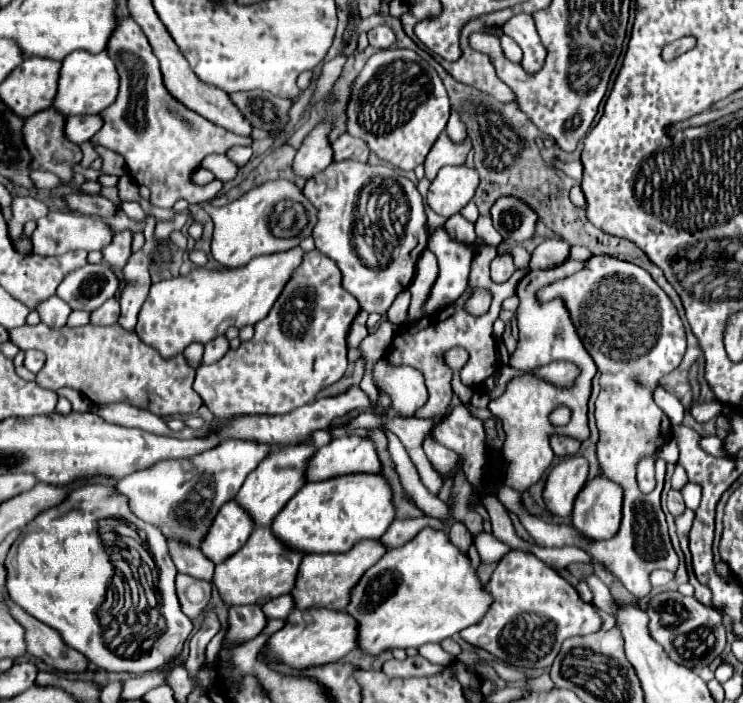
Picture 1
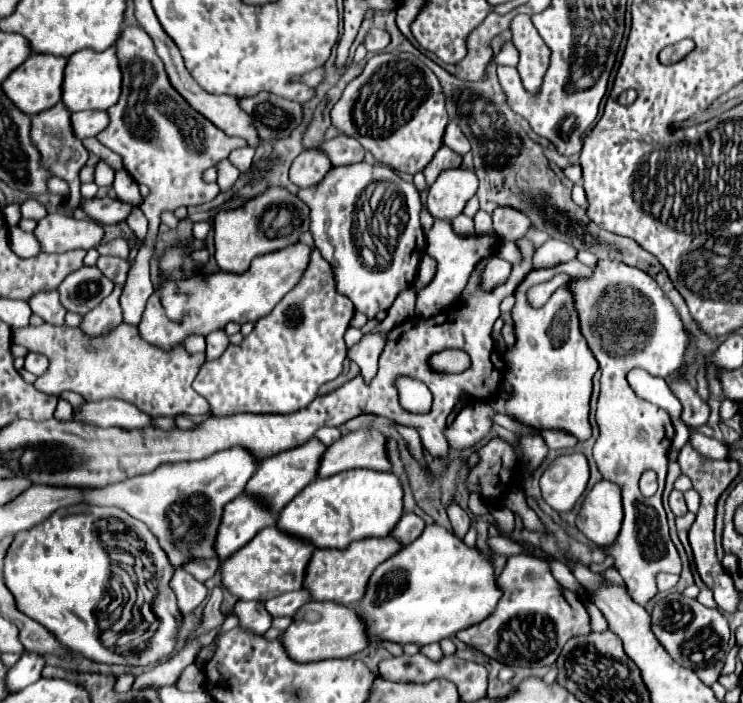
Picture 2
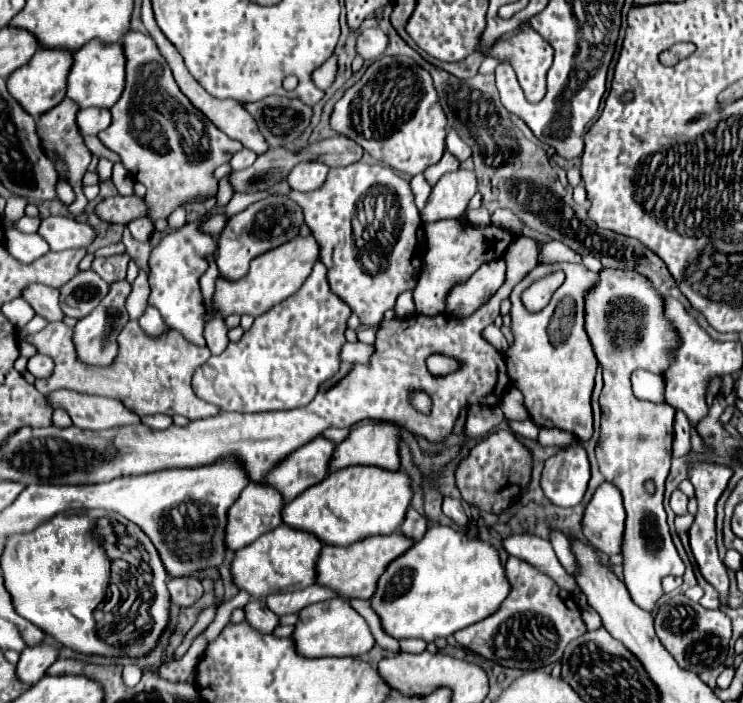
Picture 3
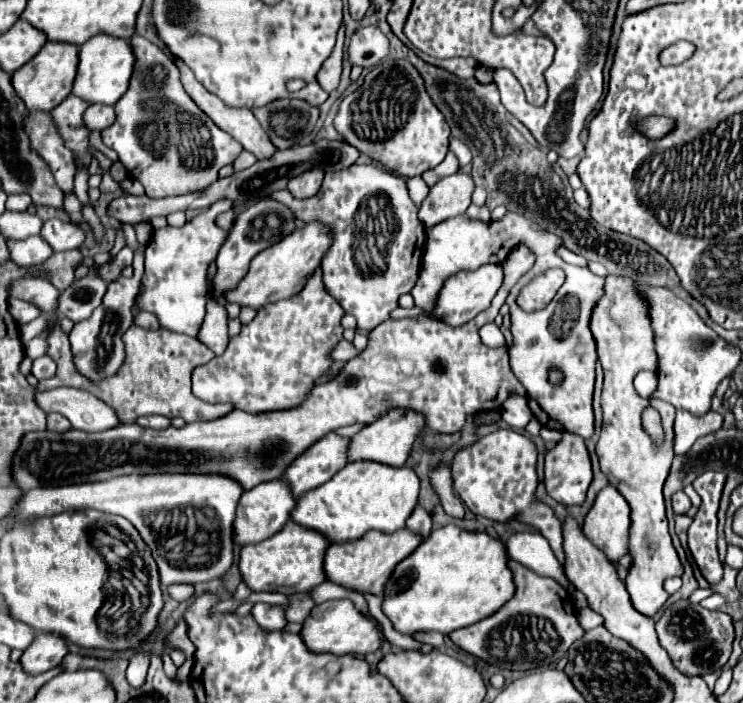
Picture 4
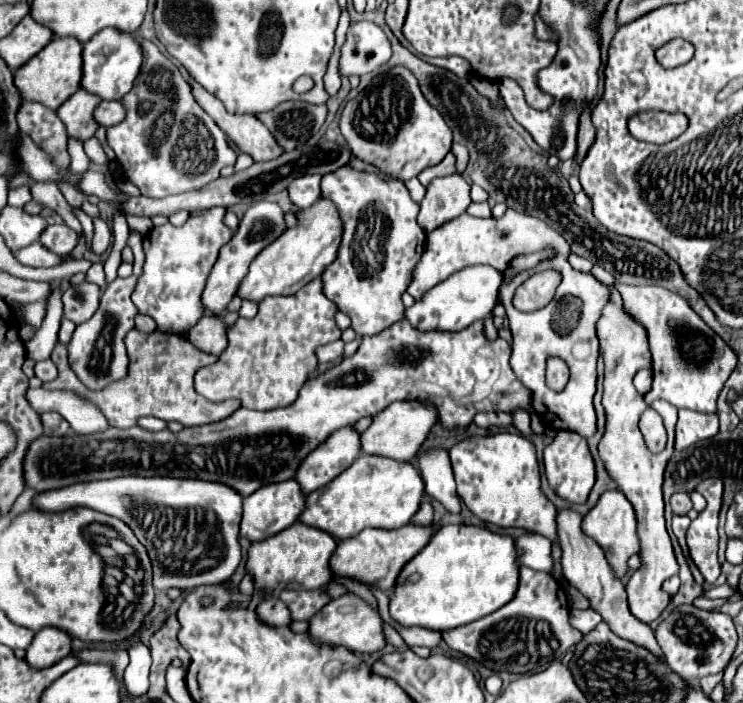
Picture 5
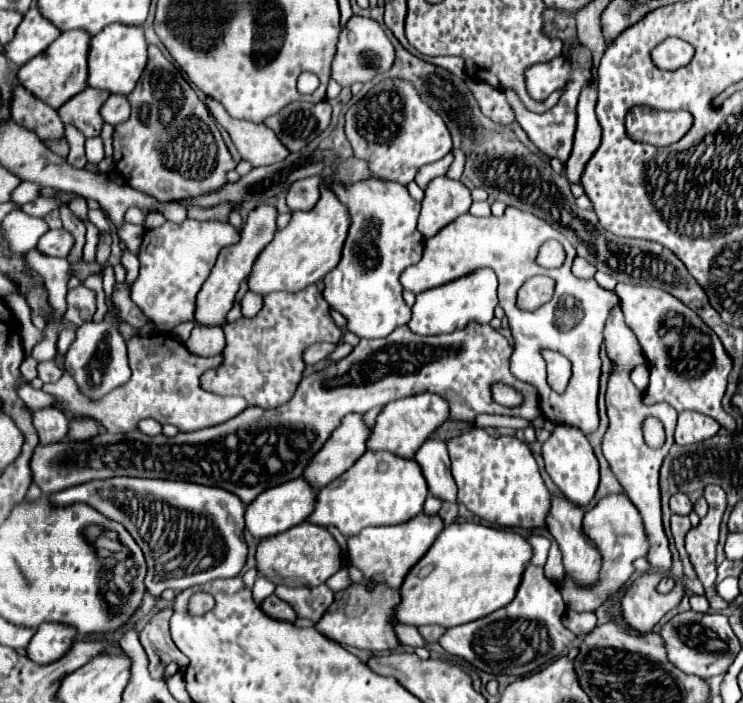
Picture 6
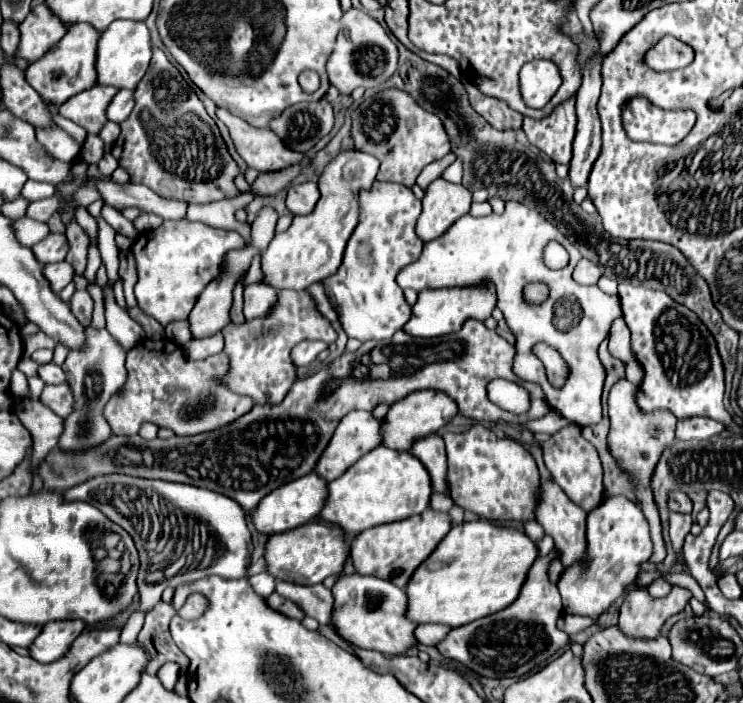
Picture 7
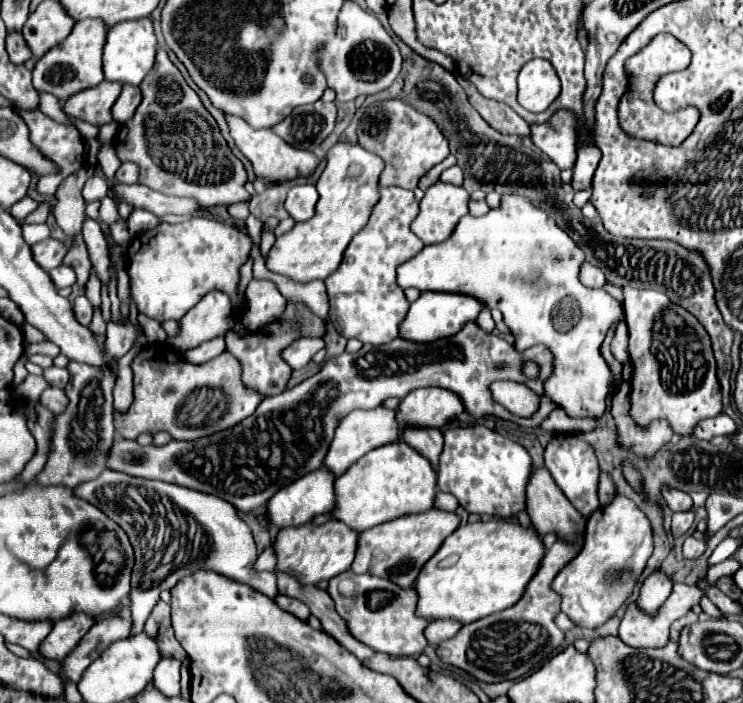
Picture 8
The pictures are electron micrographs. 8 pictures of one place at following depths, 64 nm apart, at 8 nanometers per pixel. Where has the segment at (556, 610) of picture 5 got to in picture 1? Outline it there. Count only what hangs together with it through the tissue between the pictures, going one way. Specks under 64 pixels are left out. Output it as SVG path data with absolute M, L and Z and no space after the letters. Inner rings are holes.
M508 552L498 562L486 588L494 596L492 608L478 624L462 630L460 638L512 666L550 668L566 638L600 630L600 618L592 604L586 604L556 570L528 552Z

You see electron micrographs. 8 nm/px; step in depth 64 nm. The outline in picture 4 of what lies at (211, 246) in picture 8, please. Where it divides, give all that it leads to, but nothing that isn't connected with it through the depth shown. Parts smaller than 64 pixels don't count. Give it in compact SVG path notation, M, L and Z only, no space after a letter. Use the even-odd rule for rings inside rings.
M222 200L180 228L166 226L152 232L146 246L146 272L142 278L142 292L136 296L136 306L144 312L152 312L162 328L196 338L206 312L208 266L216 260L220 246L228 238L228 232L216 226L216 216L230 208L232 204Z

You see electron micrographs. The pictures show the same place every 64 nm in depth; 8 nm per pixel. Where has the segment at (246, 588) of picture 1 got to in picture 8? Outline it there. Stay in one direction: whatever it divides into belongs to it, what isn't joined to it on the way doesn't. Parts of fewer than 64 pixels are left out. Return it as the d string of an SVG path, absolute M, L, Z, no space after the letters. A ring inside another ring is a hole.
M328 518L328 522L316 526L316 524L304 524L294 528L284 528L276 538L276 554L278 554L278 570L292 572L302 584L316 584L320 580L330 580L332 576L338 576L340 572L350 570L356 548L358 548L358 530L348 528L344 522Z

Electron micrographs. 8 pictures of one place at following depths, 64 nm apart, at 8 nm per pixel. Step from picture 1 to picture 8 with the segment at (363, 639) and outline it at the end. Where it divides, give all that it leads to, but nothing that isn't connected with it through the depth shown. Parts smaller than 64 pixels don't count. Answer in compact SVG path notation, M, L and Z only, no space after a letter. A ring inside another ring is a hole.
M508 520L462 524L420 572L416 580L418 612L434 620L456 618L464 624L502 612L522 598L544 554L542 536L534 526L524 528Z

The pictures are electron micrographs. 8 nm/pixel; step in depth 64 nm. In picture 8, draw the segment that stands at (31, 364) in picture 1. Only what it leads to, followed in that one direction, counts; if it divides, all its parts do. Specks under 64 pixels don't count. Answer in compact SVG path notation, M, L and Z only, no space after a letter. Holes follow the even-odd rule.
M52 366L52 368L44 370L44 378L46 378L46 382L48 382L50 386L54 386L54 388L66 388L66 384L68 384L68 380L70 380L70 372L68 372L66 368L56 368L56 366Z

